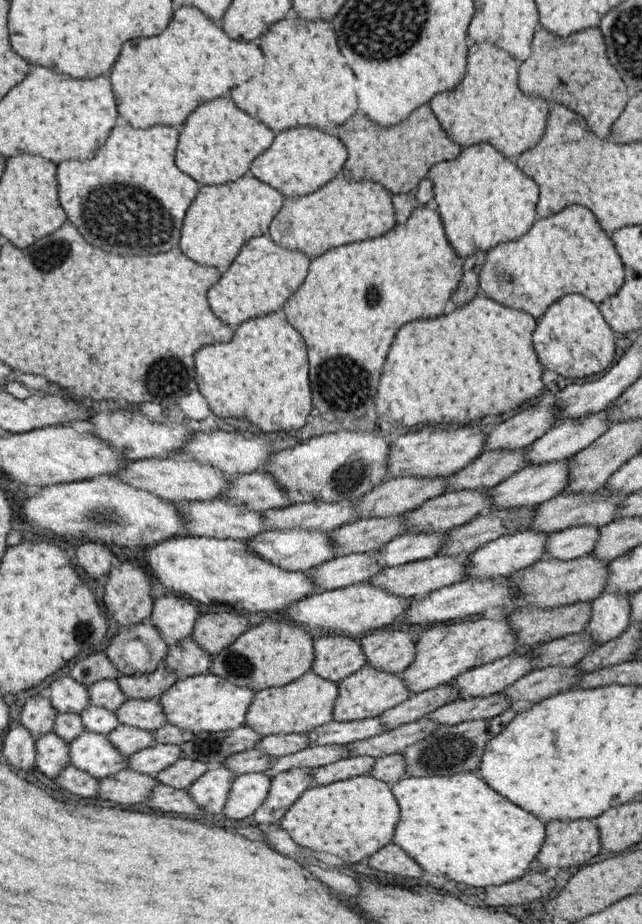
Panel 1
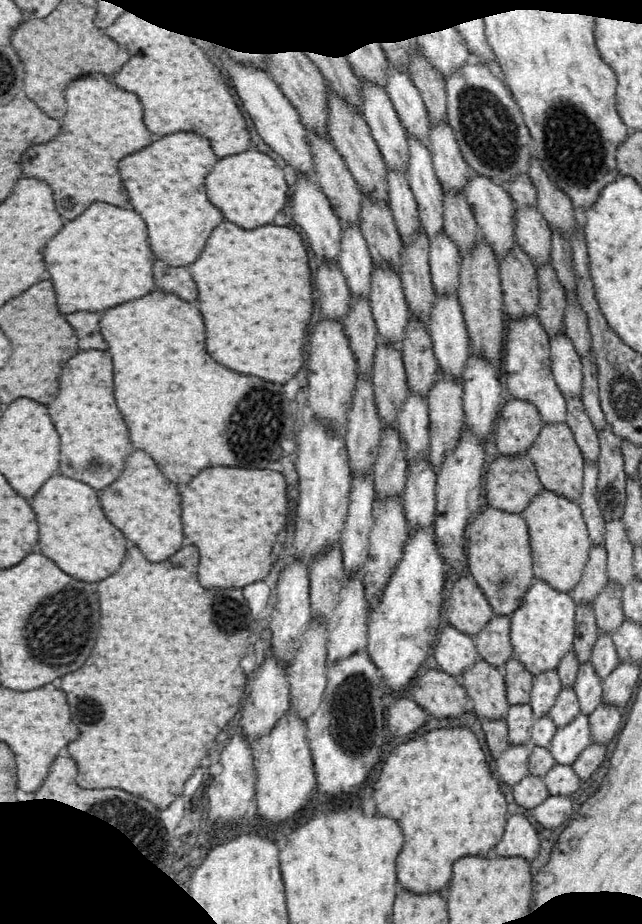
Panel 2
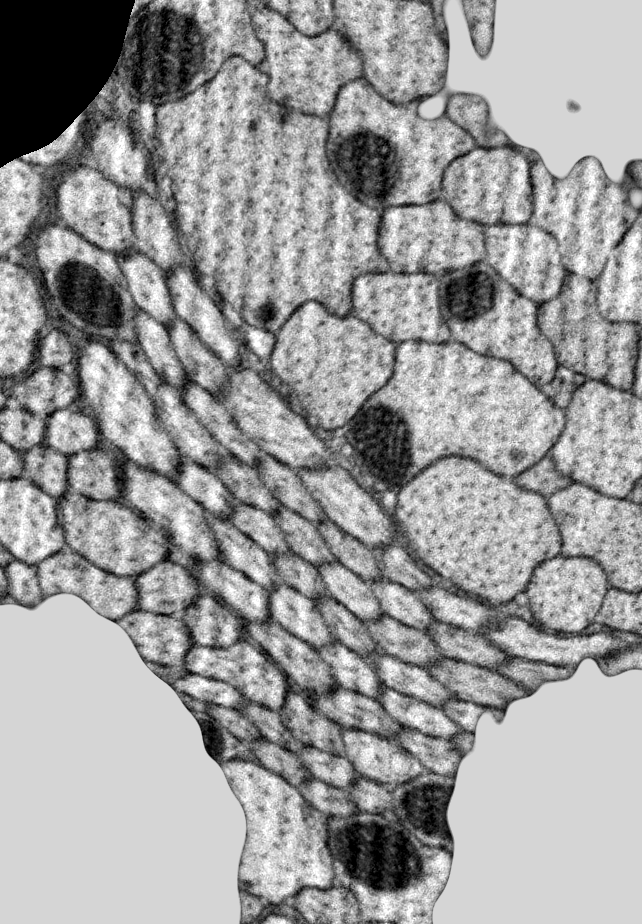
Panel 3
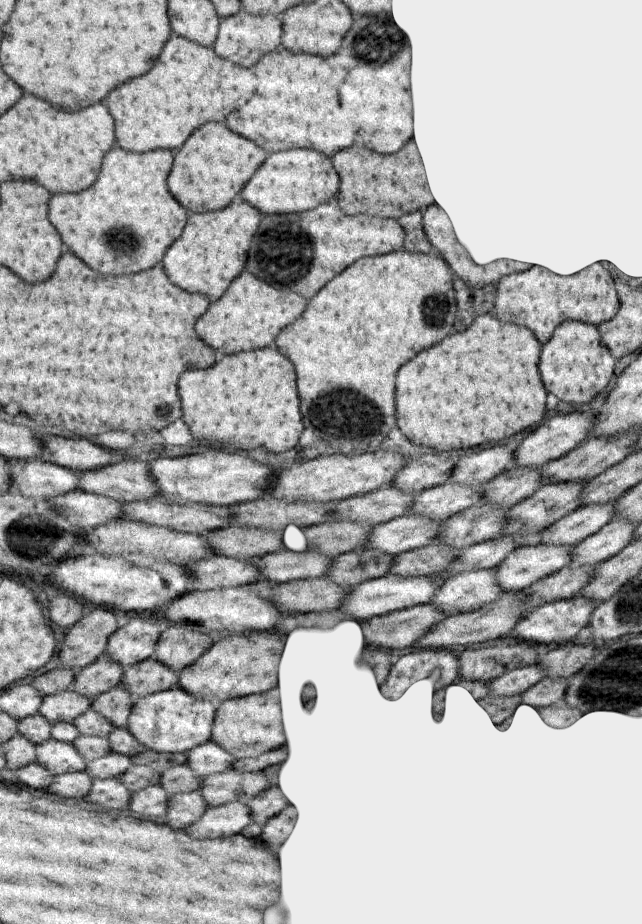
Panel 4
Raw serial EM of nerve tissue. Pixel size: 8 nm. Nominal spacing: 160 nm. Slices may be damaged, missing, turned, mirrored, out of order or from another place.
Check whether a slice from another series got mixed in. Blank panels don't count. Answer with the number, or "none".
none

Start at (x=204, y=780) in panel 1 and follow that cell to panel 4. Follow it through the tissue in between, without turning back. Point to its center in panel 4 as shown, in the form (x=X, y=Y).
(x=152, y=802)

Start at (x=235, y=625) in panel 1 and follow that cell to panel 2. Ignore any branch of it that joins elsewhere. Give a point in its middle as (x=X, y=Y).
(x=469, y=610)

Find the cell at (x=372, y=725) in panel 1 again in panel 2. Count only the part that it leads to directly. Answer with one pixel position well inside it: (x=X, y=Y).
(x=590, y=508)

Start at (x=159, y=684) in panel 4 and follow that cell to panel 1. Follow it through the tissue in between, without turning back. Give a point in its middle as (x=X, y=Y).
(x=186, y=659)

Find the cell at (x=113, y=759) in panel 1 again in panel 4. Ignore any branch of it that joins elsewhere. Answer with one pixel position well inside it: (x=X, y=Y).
(x=59, y=758)

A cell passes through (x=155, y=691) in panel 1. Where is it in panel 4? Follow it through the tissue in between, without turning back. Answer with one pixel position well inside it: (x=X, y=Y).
(x=116, y=704)

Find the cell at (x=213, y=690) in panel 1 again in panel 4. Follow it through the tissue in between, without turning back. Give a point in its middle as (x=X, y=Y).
(x=169, y=721)

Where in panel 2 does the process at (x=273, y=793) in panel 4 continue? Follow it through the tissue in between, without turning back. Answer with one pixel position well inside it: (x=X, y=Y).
(x=636, y=525)

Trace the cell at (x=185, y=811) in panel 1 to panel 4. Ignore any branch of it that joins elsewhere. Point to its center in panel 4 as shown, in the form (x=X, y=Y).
(x=104, y=793)

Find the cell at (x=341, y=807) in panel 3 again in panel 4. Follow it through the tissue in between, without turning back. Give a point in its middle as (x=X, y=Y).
(x=546, y=692)

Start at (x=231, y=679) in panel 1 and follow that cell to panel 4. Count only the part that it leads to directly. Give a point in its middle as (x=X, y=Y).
(x=239, y=666)

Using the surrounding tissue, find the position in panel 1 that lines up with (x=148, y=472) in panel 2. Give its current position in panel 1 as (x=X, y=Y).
(x=293, y=290)

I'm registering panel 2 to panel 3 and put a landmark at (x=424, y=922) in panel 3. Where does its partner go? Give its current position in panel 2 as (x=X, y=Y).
(x=599, y=96)

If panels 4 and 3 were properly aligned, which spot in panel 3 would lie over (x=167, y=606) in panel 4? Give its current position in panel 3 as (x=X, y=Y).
(x=106, y=434)

